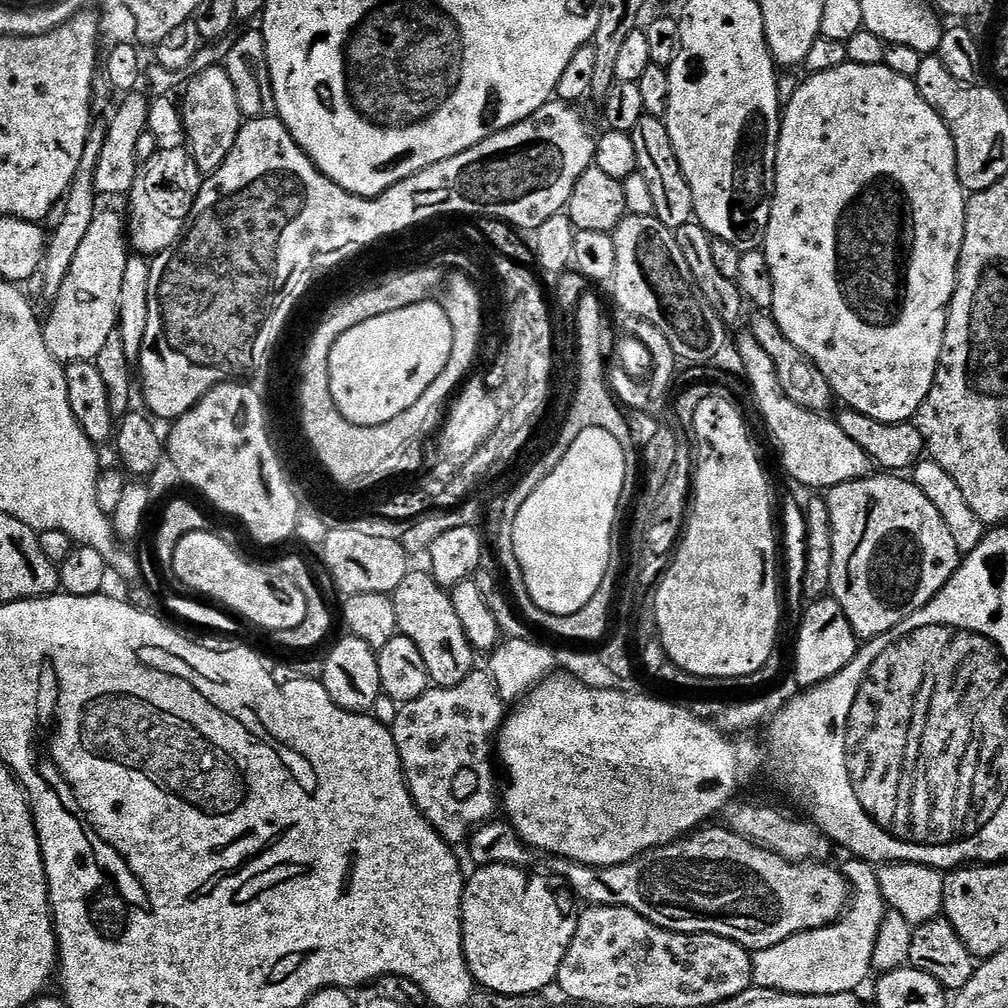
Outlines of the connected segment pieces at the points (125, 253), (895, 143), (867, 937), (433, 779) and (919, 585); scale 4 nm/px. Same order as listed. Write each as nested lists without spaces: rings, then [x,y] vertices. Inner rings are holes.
[[[97,211],[82,244],[74,256],[69,273],[66,274],[59,291],[55,293],[56,301],[52,304],[52,313],[48,320],[43,321],[42,327],[46,346],[54,358],[65,365],[73,364],[79,360],[95,361],[106,338],[110,338],[117,331],[120,319],[120,295],[122,294],[122,276],[126,274],[126,264],[130,255],[129,245],[126,243],[126,224],[116,212]]]
[[[843,64],[834,70],[826,70],[825,72],[813,72],[807,77],[809,80],[805,84],[800,84],[796,88],[796,93],[792,97],[787,97],[786,103],[782,108],[782,119],[780,122],[780,137],[776,143],[776,163],[774,165],[774,187],[770,192],[772,201],[772,209],[770,210],[770,218],[768,219],[768,229],[764,232],[762,241],[762,251],[766,262],[768,263],[768,273],[772,279],[772,302],[770,305],[770,315],[775,320],[776,325],[782,330],[782,334],[786,334],[786,338],[790,338],[790,342],[794,342],[794,346],[798,346],[798,350],[802,350],[802,354],[806,354],[812,363],[818,366],[820,373],[826,378],[826,382],[830,382],[832,387],[832,395],[837,401],[844,403],[851,411],[874,418],[878,422],[886,422],[887,424],[907,424],[915,417],[919,407],[922,406],[923,400],[930,393],[931,384],[934,382],[935,370],[939,366],[939,354],[943,346],[944,331],[947,326],[948,305],[952,300],[955,292],[956,278],[958,269],[962,259],[960,251],[964,248],[964,228],[969,227],[970,221],[966,216],[966,206],[968,205],[964,187],[960,184],[959,174],[956,172],[956,157],[958,155],[958,147],[951,138],[950,130],[947,123],[936,113],[926,102],[926,99],[919,92],[916,81],[913,77],[903,76],[894,70],[890,70],[887,64],[879,64],[878,66],[858,66],[857,64]]]
[[[849,859],[842,871],[851,887],[864,892],[835,924],[825,924],[812,932],[799,932],[778,946],[751,953],[752,983],[757,988],[773,988],[790,994],[842,994],[856,992],[872,968],[872,943],[878,932],[886,903],[880,895],[877,869],[867,860]]]
[[[476,670],[456,686],[429,687],[418,699],[403,705],[390,725],[416,809],[427,818],[433,830],[453,846],[459,846],[479,824],[486,823],[496,808],[498,812],[498,788],[496,792],[492,760],[494,764],[494,737],[505,717],[504,708],[506,701],[500,697],[491,675],[487,671]]]
[[[900,474],[876,475],[839,484],[826,492],[832,527],[830,596],[840,603],[853,632],[860,638],[881,636],[898,626],[898,622],[907,620],[913,612],[926,607],[942,586],[948,584],[950,577],[961,571],[962,561],[949,526],[919,486],[911,479],[903,480]]]

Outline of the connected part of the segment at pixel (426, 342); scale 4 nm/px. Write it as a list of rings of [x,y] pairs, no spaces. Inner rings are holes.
[[[432,298],[414,306],[406,306],[404,310],[394,310],[390,314],[364,320],[358,326],[346,330],[346,334],[342,334],[338,342],[334,342],[334,350],[330,350],[328,359],[328,389],[342,418],[367,428],[379,429],[380,424],[388,426],[392,419],[409,410],[410,406],[431,389],[434,380],[448,365],[453,346],[454,330],[450,326],[450,318],[446,318],[446,310]]]

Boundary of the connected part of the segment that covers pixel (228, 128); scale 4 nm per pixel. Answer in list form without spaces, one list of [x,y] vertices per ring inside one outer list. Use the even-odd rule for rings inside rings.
[[[223,65],[212,66],[192,77],[186,86],[184,102],[181,101],[180,109],[187,147],[196,157],[196,165],[200,167],[201,173],[211,174],[218,166],[222,166],[226,154],[234,150],[236,133],[242,123],[237,90],[234,89],[227,69]]]

